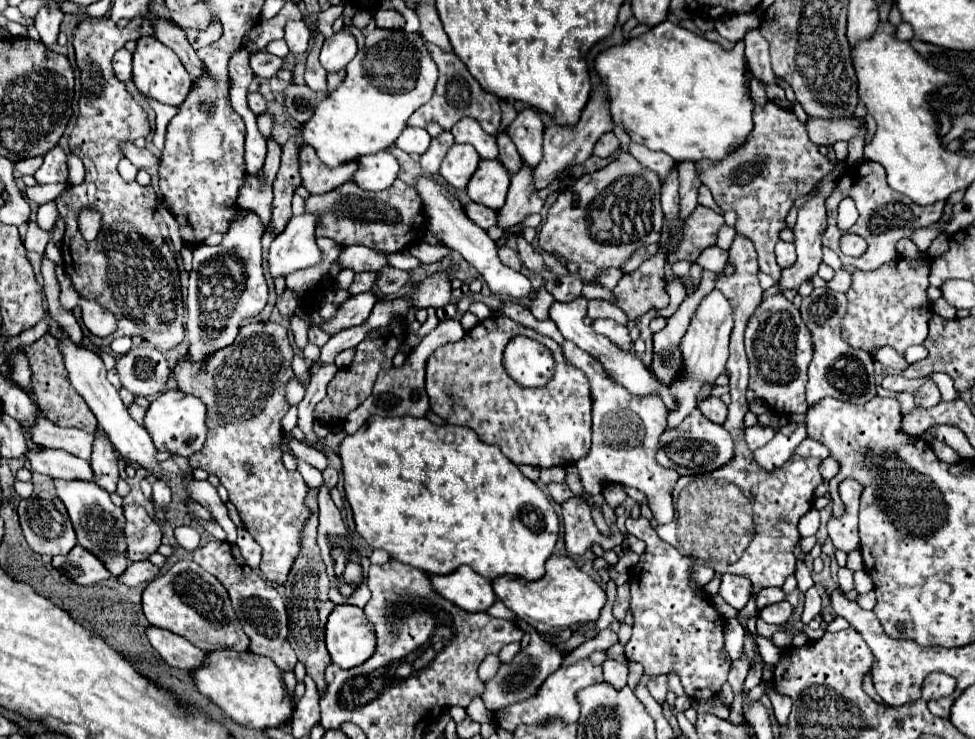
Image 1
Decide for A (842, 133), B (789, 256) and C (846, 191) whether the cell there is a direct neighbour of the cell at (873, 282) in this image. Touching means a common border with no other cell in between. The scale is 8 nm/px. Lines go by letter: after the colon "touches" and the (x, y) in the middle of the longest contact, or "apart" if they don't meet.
A: apart
B: apart
C: touches (878, 266)

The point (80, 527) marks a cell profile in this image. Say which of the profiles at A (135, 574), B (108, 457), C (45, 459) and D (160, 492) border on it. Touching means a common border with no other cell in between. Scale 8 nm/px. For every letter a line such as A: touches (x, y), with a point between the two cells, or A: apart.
A: touches (123, 571)
B: touches (100, 488)
C: touches (73, 478)
D: apart

